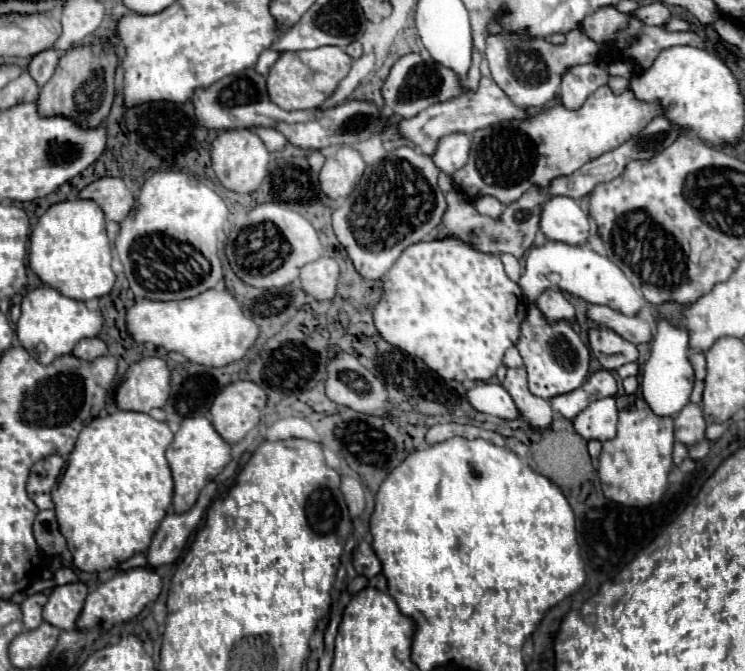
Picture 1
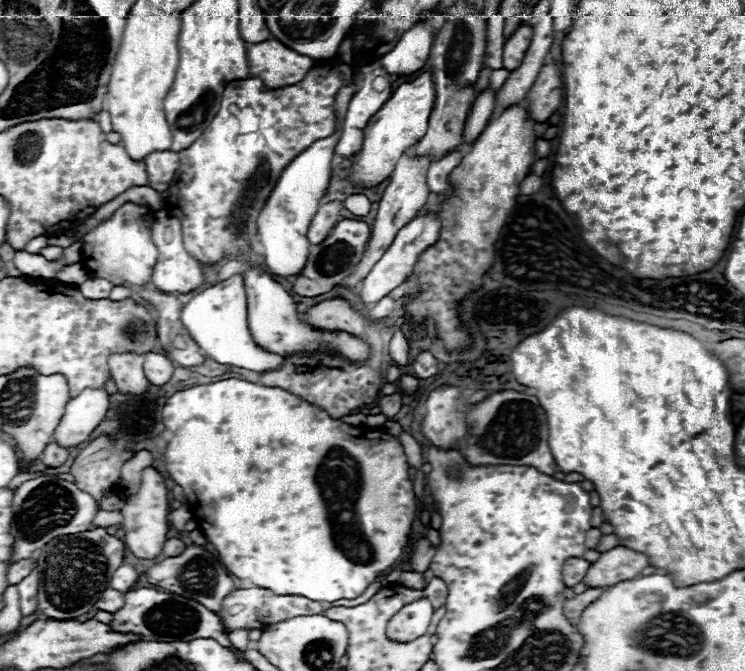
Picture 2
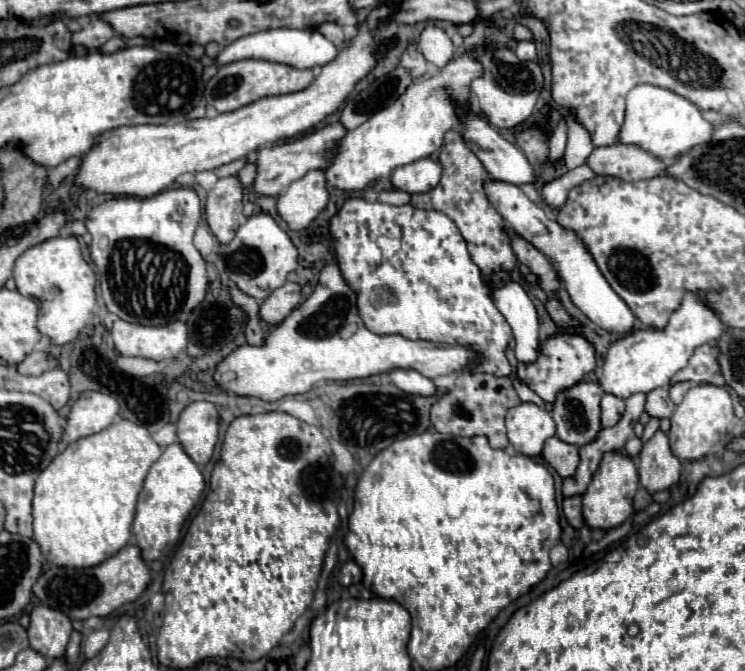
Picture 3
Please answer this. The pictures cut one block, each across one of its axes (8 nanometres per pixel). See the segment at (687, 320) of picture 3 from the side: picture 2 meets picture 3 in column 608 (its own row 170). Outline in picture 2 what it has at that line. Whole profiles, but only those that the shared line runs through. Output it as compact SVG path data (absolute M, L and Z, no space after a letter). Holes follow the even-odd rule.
M424 72L414 82L406 82L394 90L390 100L386 100L384 106L368 120L364 128L362 148L358 154L350 158L352 166L348 178L354 186L362 186L362 188L378 186L394 172L394 166L402 156L402 152L406 152L426 134L434 100L436 100L436 92L434 92L434 82L430 72Z

